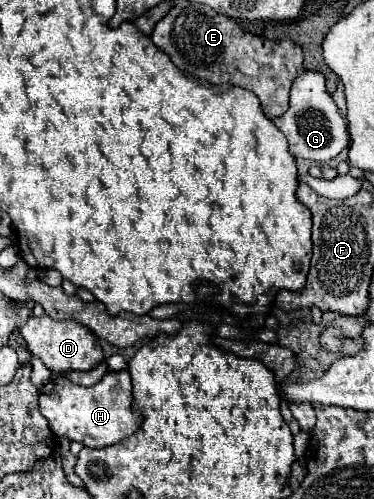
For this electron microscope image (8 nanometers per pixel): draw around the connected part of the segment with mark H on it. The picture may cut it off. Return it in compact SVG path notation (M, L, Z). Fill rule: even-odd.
M118 370L118 372L108 372L96 386L84 388L78 384L72 384L68 378L50 378L42 388L40 388L40 414L50 422L50 428L56 436L66 436L70 440L76 440L88 448L104 448L112 446L114 442L134 434L142 422L142 414L134 412L132 408L134 396L132 396L132 380L128 370Z

